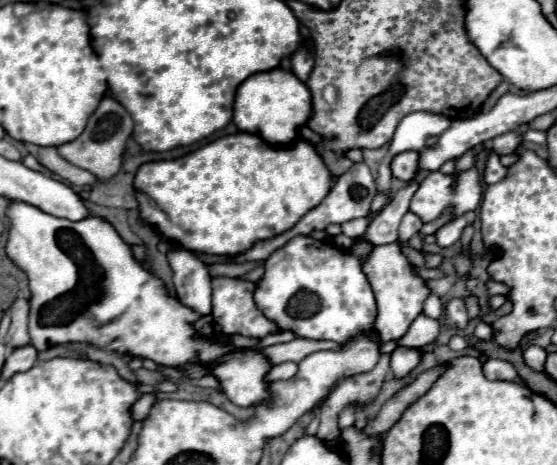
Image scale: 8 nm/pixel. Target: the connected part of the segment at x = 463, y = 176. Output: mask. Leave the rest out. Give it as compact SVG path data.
M470 167L468 171L458 171L458 173L450 173L450 175L446 175L442 171L428 173L422 179L420 189L412 197L410 211L414 215L418 215L424 223L438 219L448 209L454 209L454 217L460 217L466 211L480 207L480 201L482 201L482 185L480 183L482 183L482 173L478 167Z

